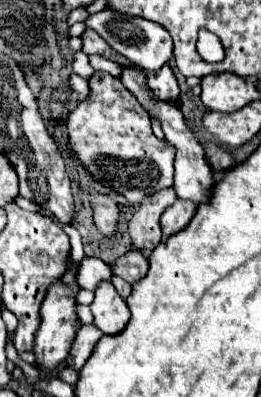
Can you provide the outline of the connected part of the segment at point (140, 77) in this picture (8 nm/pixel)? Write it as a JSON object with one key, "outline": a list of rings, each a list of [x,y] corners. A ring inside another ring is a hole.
{"outline":[[[121,67],[121,83],[137,97],[137,101],[145,107],[145,111],[149,111],[149,115],[153,119],[157,119],[161,123],[161,129],[165,133],[165,139],[175,147],[177,155],[175,155],[175,181],[173,181],[173,189],[177,193],[177,197],[181,199],[189,199],[193,203],[201,203],[209,197],[209,189],[213,185],[213,177],[211,177],[211,169],[209,163],[205,161],[205,149],[201,147],[201,143],[195,139],[195,135],[189,131],[183,113],[177,105],[173,103],[163,103],[161,99],[157,99],[153,95],[153,91],[147,87],[147,73],[143,69],[129,69],[129,67]]]}

